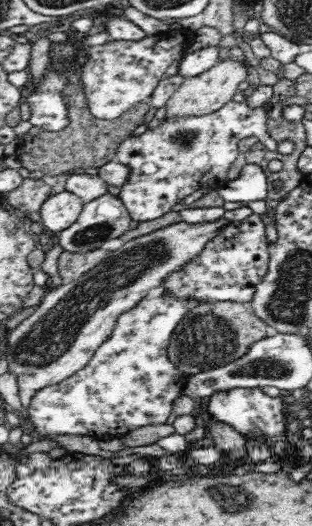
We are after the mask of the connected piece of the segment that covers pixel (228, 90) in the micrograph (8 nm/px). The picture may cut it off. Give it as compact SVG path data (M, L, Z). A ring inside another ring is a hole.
M228 58L225 61L217 62L201 75L184 79L179 89L167 100L166 113L162 122L180 117L209 115L217 111L233 99L233 95L239 91L237 85L245 80L245 77L247 77L247 68Z

